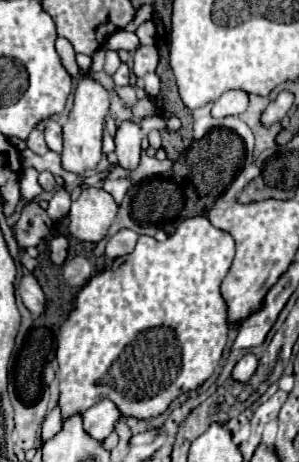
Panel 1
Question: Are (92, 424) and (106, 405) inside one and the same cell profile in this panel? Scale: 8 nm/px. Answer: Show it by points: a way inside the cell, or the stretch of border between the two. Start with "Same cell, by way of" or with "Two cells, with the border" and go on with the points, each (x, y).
Same cell, by way of (96, 414)

